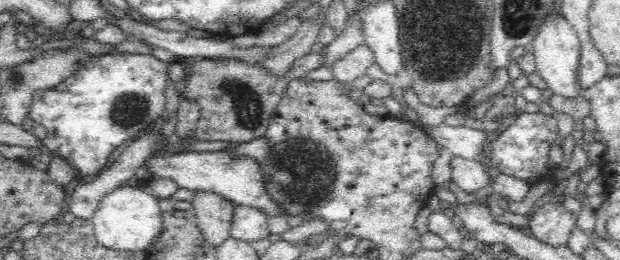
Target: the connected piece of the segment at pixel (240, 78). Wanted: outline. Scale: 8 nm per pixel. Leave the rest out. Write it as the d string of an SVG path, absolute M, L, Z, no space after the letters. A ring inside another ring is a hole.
M324 48L320 52L311 52L306 56L302 56L302 58L298 58L284 78L276 78L271 72L267 72L265 68L262 68L261 65L249 64L234 58L227 61L224 58L203 58L203 60L193 62L192 65L188 64L188 73L179 89L180 99L188 99L188 101L196 99L196 103L200 105L200 118L192 137L206 142L222 141L231 143L251 142L263 138L268 131L272 113L278 106L288 81L302 79L308 72L312 72L316 68L322 68L322 54L324 54Z

